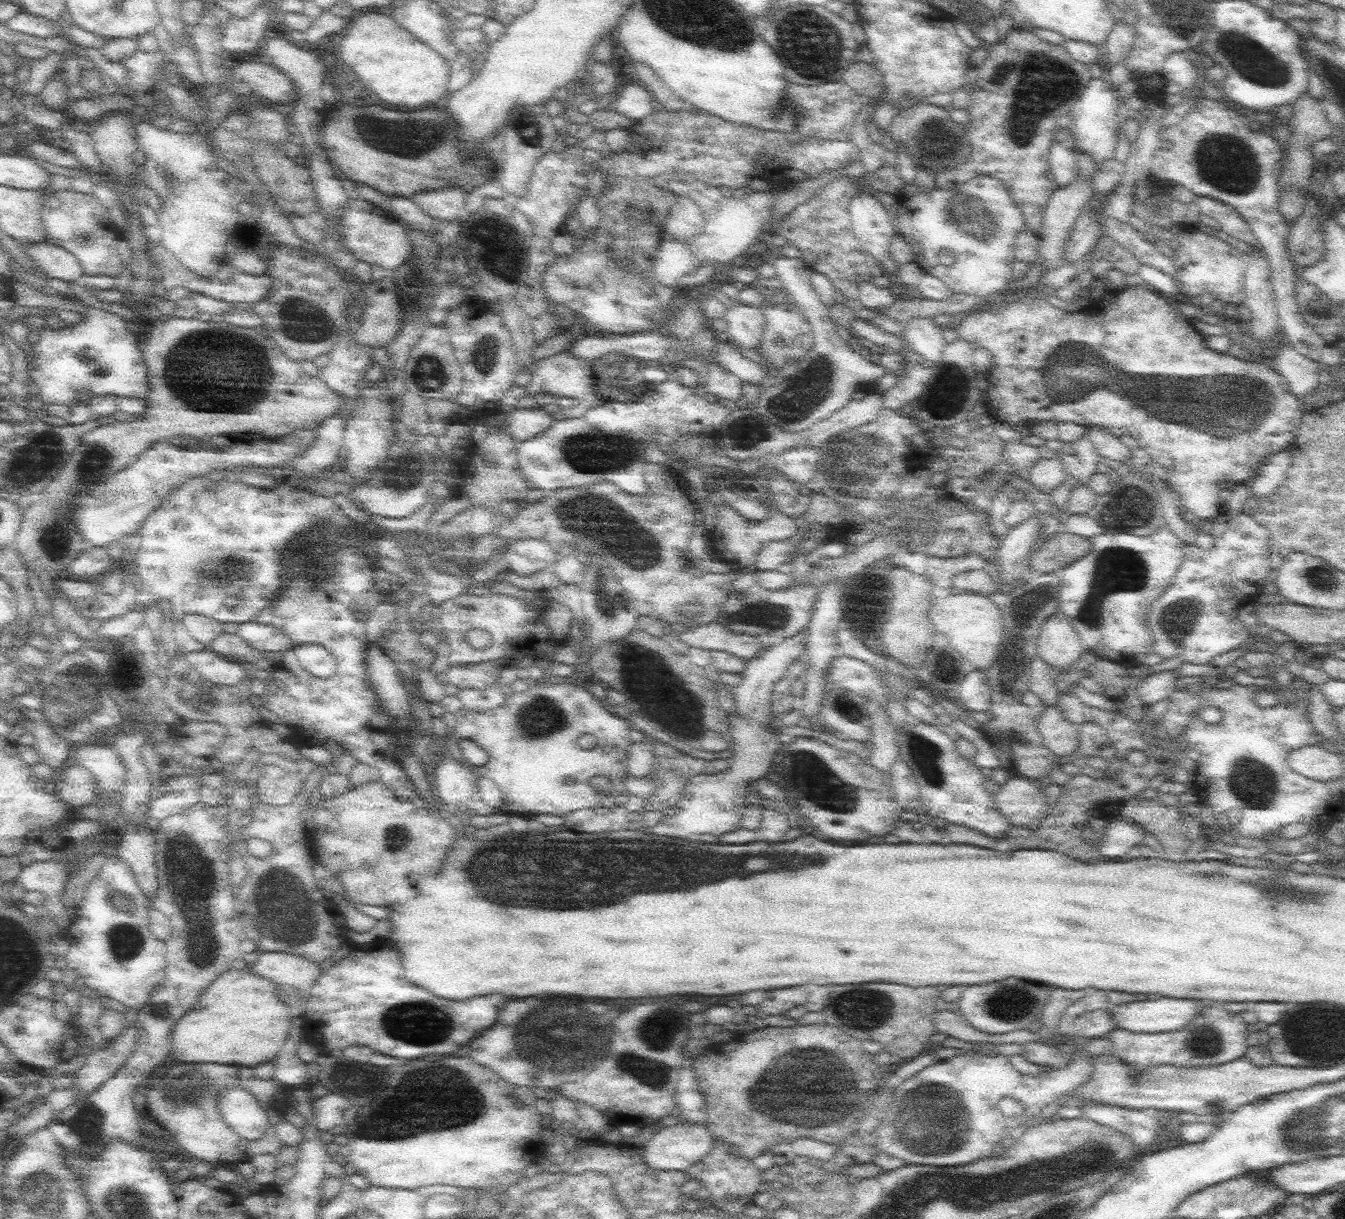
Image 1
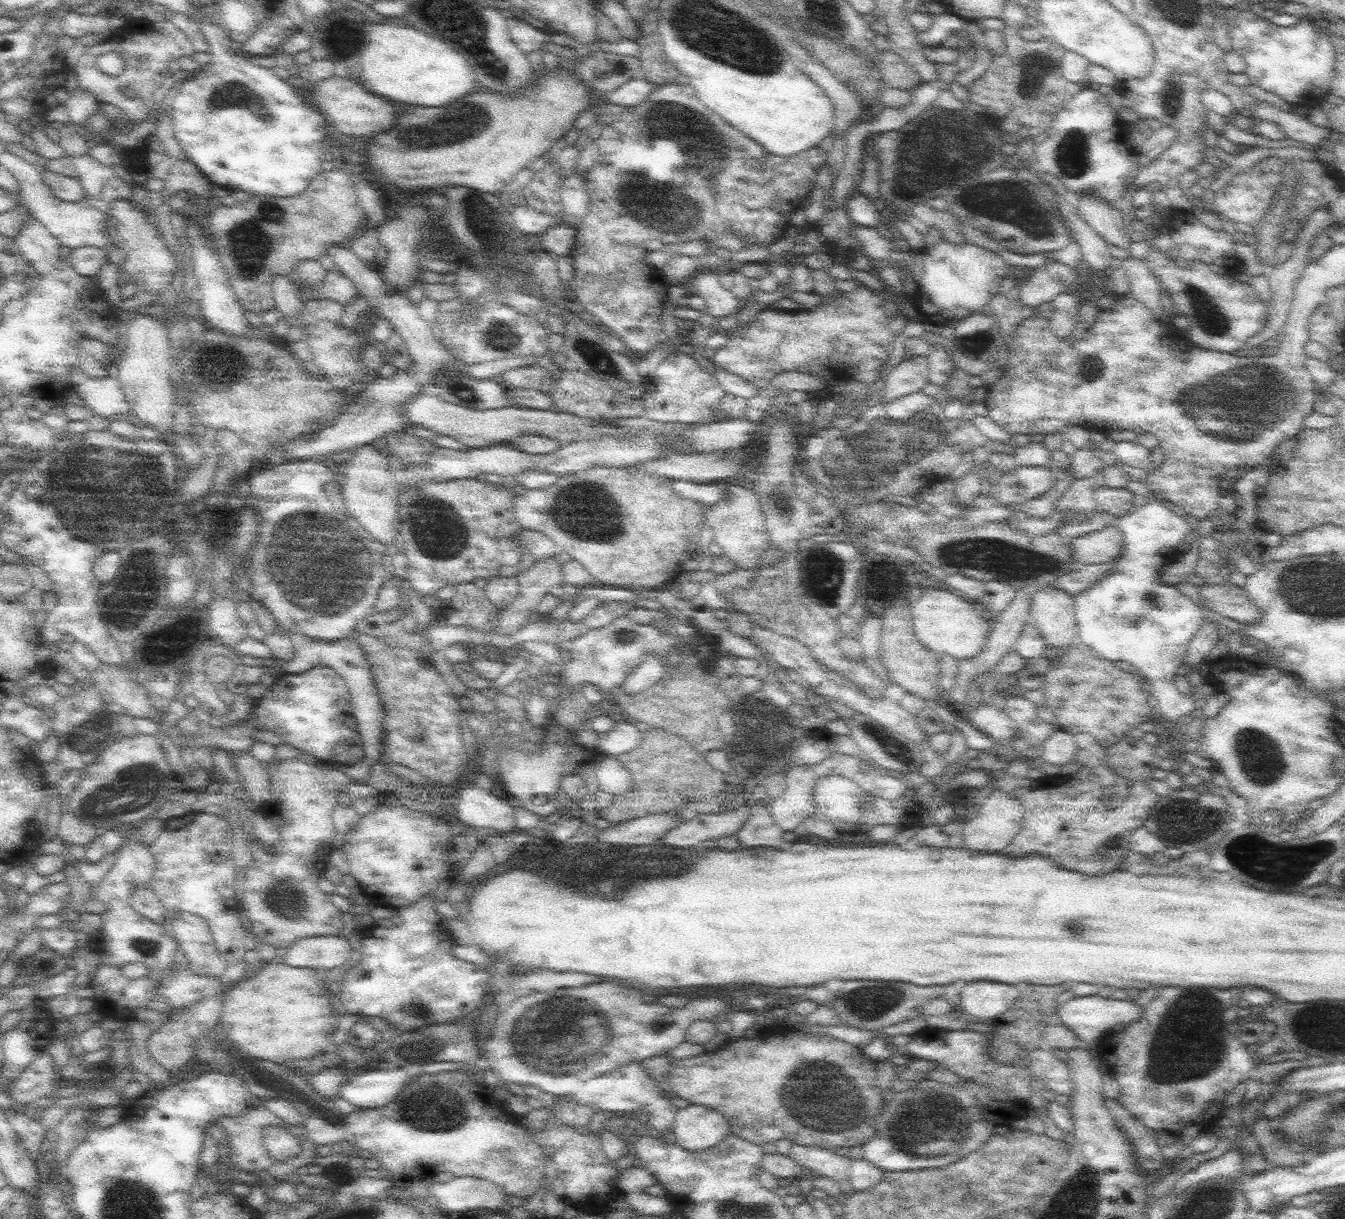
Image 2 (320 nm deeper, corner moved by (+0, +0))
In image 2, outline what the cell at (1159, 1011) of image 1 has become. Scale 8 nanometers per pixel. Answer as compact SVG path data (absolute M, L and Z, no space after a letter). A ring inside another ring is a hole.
M1108 994L1074 997L1073 1000L1057 1008L1052 1015L1054 1022L1068 1027L1076 1033L1081 1044L1093 1049L1098 1049L1100 1040L1106 1036L1106 1032L1113 1026L1128 1026L1136 1020L1142 1020L1142 1016L1144 1016L1144 1006L1138 1006L1131 996L1128 1000L1114 1000Z

